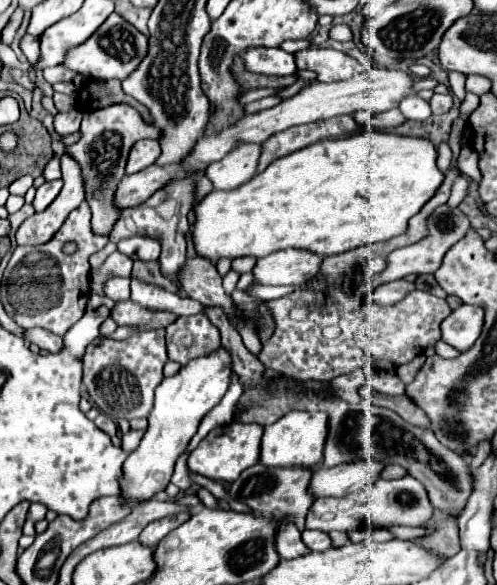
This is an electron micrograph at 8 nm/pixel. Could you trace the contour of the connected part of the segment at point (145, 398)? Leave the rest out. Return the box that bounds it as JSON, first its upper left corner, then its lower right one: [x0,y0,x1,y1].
[84,329,168,419]

